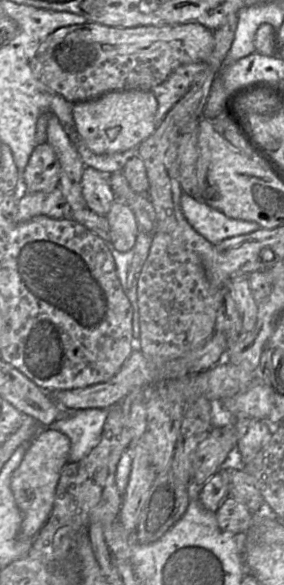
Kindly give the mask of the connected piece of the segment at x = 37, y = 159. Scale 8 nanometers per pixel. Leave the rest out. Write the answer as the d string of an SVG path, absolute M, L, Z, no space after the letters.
M46 142L33 150L21 174L26 191L49 192L58 186L60 164L52 146Z

